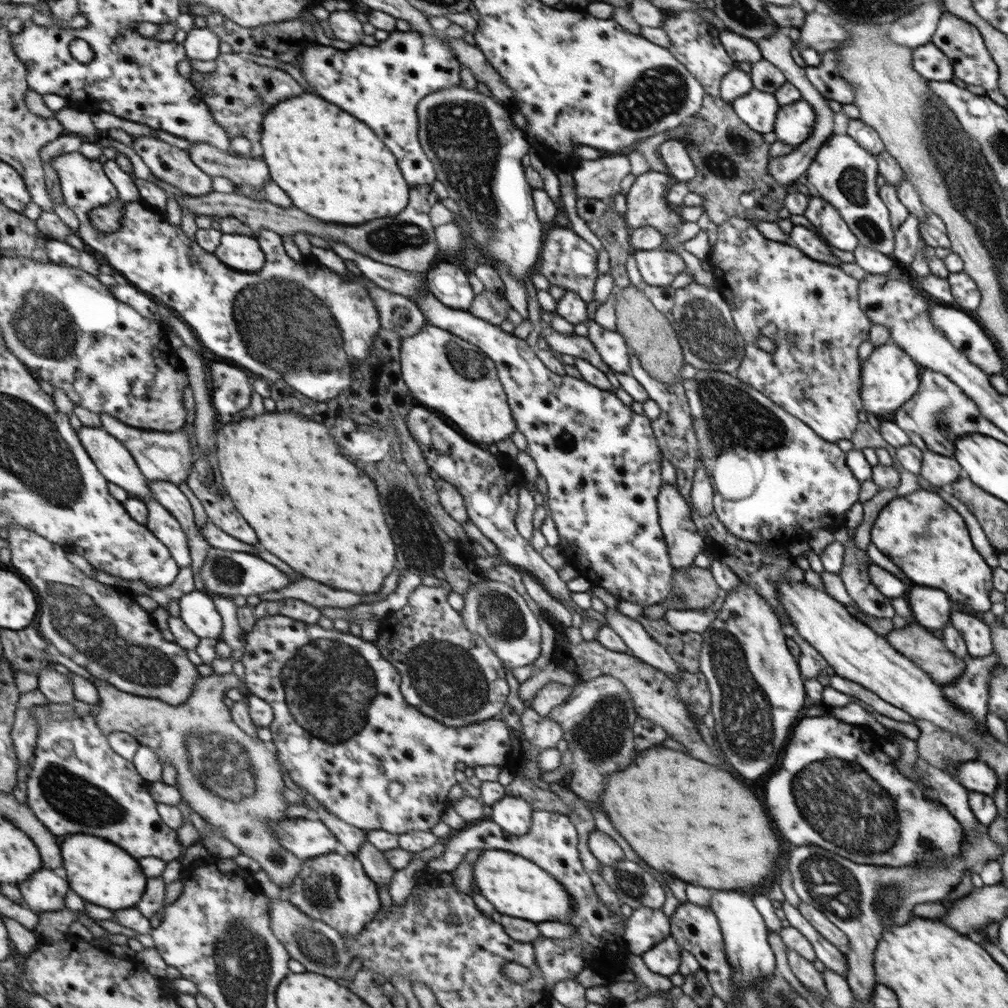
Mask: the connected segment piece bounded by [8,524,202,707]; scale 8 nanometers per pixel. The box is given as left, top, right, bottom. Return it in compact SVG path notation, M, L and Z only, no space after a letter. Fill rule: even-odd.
M12 524L9 529L12 550L12 566L20 570L40 592L41 616L37 623L39 632L58 650L85 667L93 676L114 687L138 696L162 699L175 707L184 706L202 680L200 670L188 658L188 650L176 642L168 642L152 618L152 612L144 609L135 597L117 586L103 584L84 574L76 564L68 560L68 549L52 542L36 530Z

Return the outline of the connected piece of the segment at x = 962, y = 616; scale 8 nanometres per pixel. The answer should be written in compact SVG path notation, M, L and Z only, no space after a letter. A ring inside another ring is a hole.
M968 613L951 614L950 625L957 628L964 638L969 657L986 657L994 652L994 637L991 627Z

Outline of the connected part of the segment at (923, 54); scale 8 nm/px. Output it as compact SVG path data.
M932 42L916 47L914 52L914 66L920 76L930 81L950 81L954 78L954 70L950 59Z

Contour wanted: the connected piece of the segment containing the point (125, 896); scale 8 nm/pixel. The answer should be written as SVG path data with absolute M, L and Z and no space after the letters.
M74 833L63 839L61 845L65 858L64 868L70 872L70 876L68 872L65 872L65 875L77 894L90 900L92 904L100 904L113 912L138 907L136 904L147 895L149 876L144 874L141 862L138 862L131 852L100 836Z

